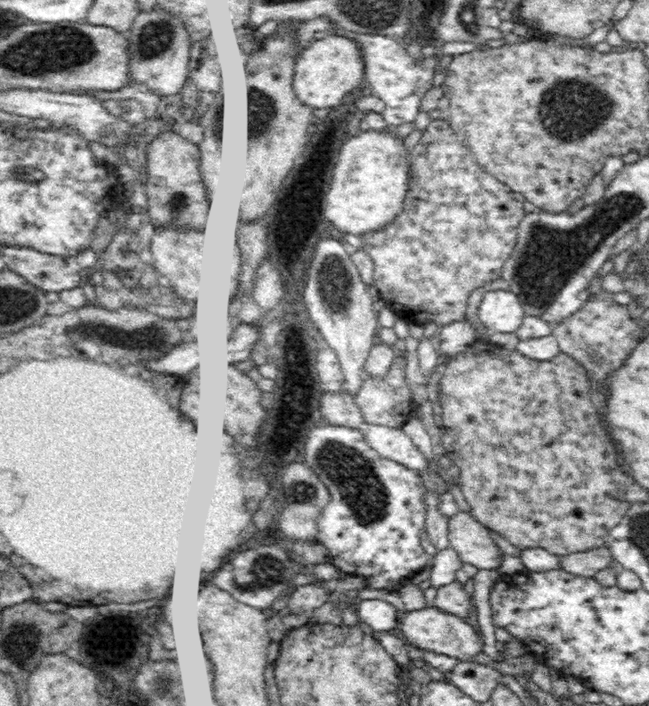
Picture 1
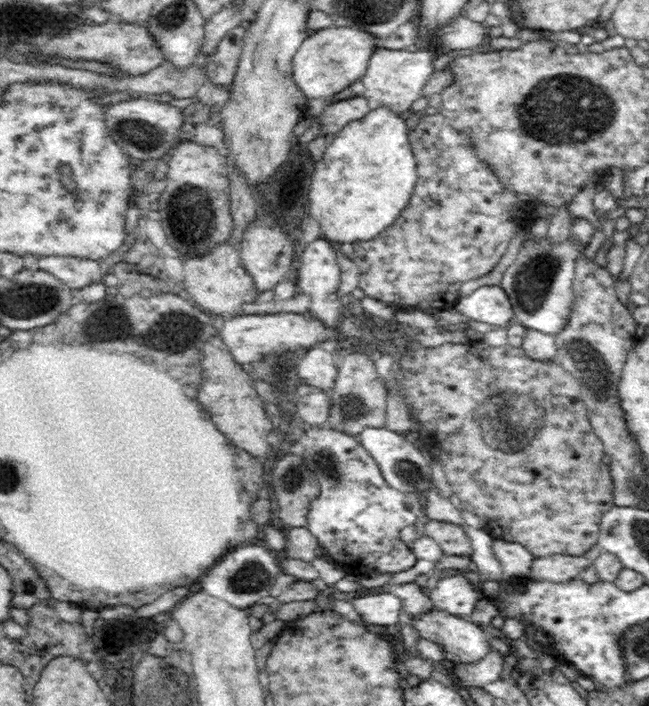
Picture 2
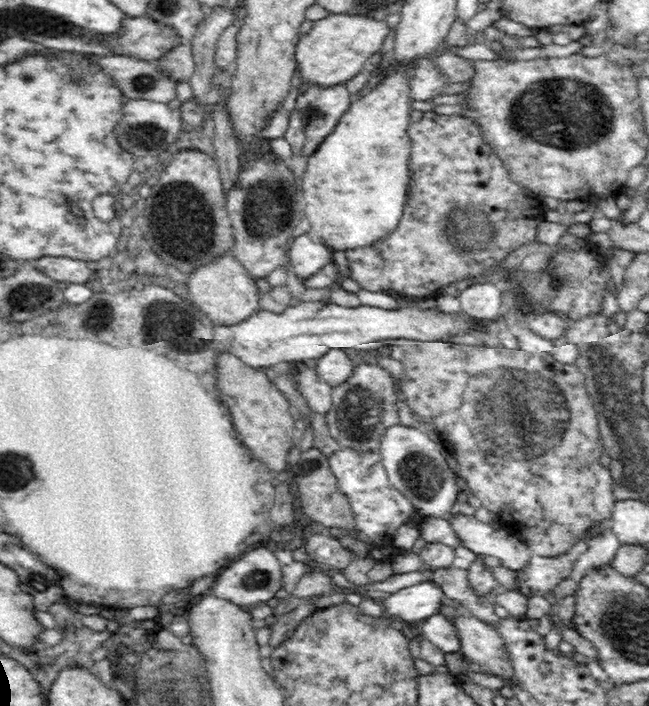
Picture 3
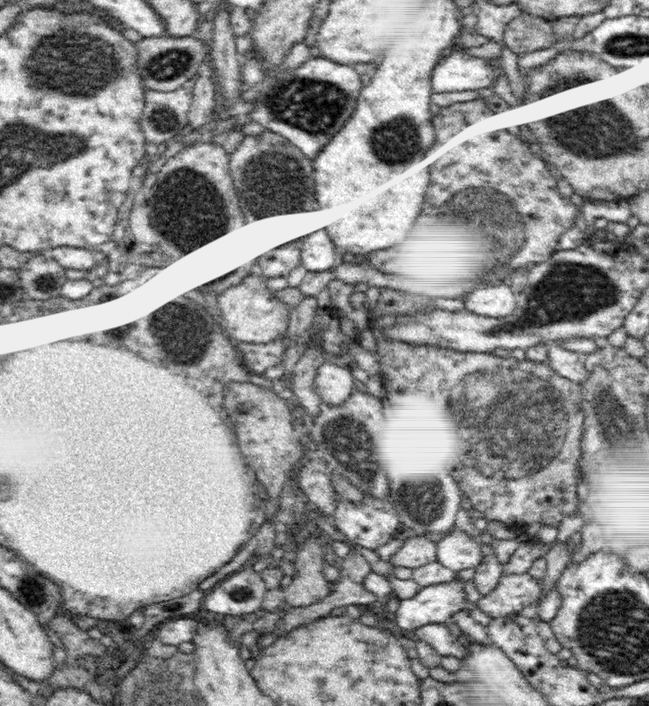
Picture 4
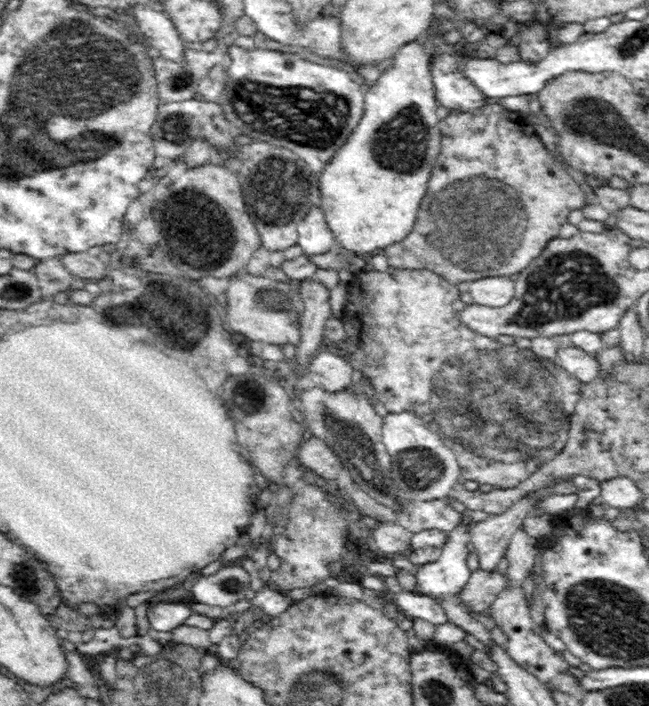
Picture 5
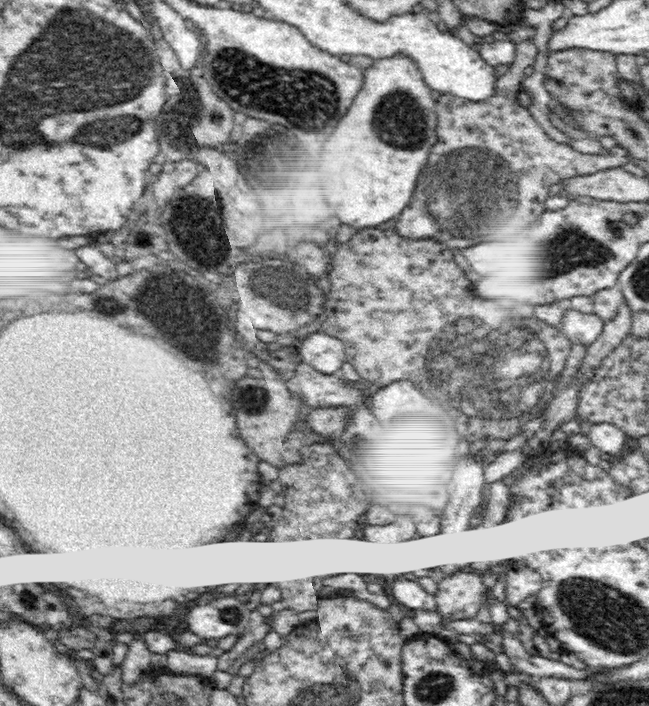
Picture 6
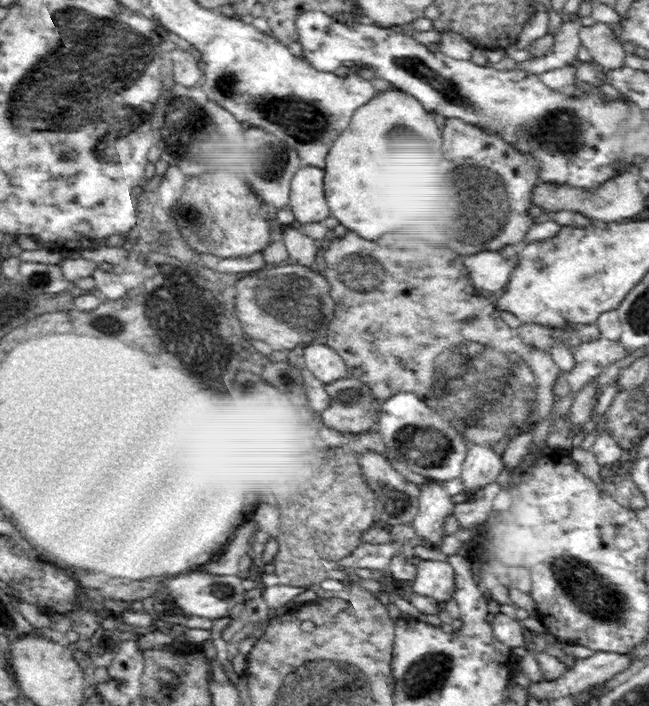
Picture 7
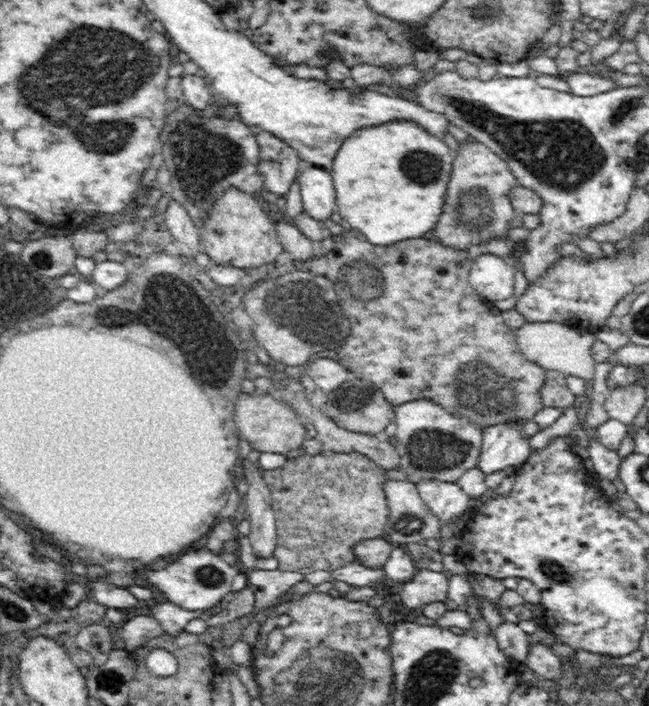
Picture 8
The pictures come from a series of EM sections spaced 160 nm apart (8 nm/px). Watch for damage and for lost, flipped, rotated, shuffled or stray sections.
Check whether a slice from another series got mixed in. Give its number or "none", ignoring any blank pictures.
none

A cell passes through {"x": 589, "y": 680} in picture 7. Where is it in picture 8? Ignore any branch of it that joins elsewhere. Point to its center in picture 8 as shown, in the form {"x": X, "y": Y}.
{"x": 526, "y": 702}

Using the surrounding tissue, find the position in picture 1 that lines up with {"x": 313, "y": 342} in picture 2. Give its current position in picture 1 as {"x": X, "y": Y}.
{"x": 328, "y": 342}

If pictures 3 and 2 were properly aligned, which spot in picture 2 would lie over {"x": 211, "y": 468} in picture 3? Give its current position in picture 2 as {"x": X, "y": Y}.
{"x": 200, "y": 469}

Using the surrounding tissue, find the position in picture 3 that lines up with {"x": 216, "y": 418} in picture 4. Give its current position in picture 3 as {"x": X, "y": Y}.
{"x": 223, "y": 407}

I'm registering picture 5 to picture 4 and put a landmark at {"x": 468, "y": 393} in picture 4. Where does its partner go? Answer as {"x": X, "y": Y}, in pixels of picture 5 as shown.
{"x": 462, "y": 378}

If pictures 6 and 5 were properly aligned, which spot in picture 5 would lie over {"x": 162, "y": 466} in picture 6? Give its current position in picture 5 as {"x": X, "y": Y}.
{"x": 161, "y": 472}

